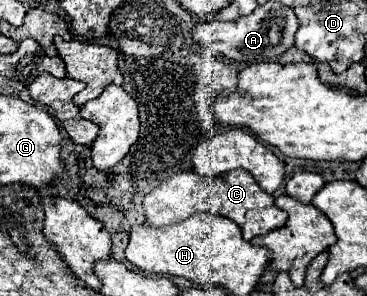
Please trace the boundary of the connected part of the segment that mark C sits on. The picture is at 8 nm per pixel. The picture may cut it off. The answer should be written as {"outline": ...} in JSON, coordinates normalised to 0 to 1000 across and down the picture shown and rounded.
{"outline":[[[632,574],[589,601],[545,595],[540,581],[485,581],[392,662],[392,730],[409,764],[480,757],[540,716],[599,723],[638,743],[654,764],[665,811],[730,791],[779,750],[779,716],[747,689],[747,662],[719,649],[670,574]]]}

